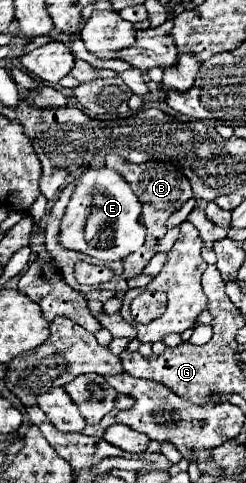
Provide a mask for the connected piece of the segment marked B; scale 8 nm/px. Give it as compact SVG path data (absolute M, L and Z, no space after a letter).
M108 155L106 157L106 165L114 167L124 179L126 183L134 189L136 197L142 203L142 223L146 225L146 241L142 245L142 249L138 249L136 253L128 255L124 259L124 279L132 279L136 277L146 265L148 261L154 257L154 245L160 237L166 235L166 219L180 209L180 205L184 205L188 199L192 199L192 189L190 189L190 181L182 175L180 169L176 169L172 163L162 163L162 161L146 161L140 165L132 165L132 163L118 163L116 155Z

